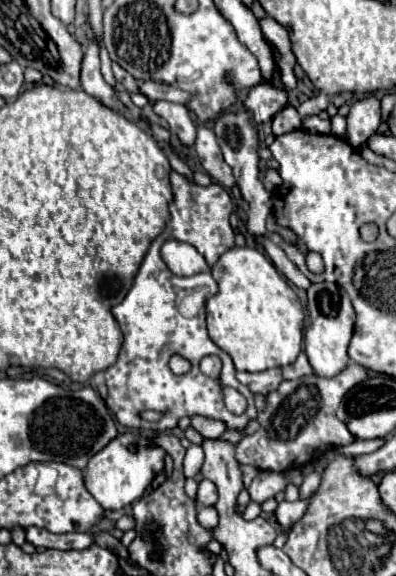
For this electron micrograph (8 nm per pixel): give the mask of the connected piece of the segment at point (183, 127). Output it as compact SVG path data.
M157 101L153 105L153 111L159 117L167 119L167 123L171 125L171 133L175 133L179 137L181 145L191 147L195 143L195 123L185 105L177 105L171 101Z

